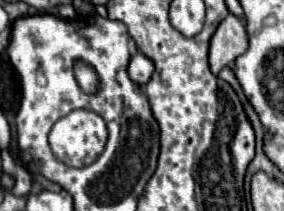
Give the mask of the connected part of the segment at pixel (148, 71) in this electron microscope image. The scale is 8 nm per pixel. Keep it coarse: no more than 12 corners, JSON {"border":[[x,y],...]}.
{"border":[[140,51],[130,59],[128,73],[146,85],[154,73],[152,61]]}

